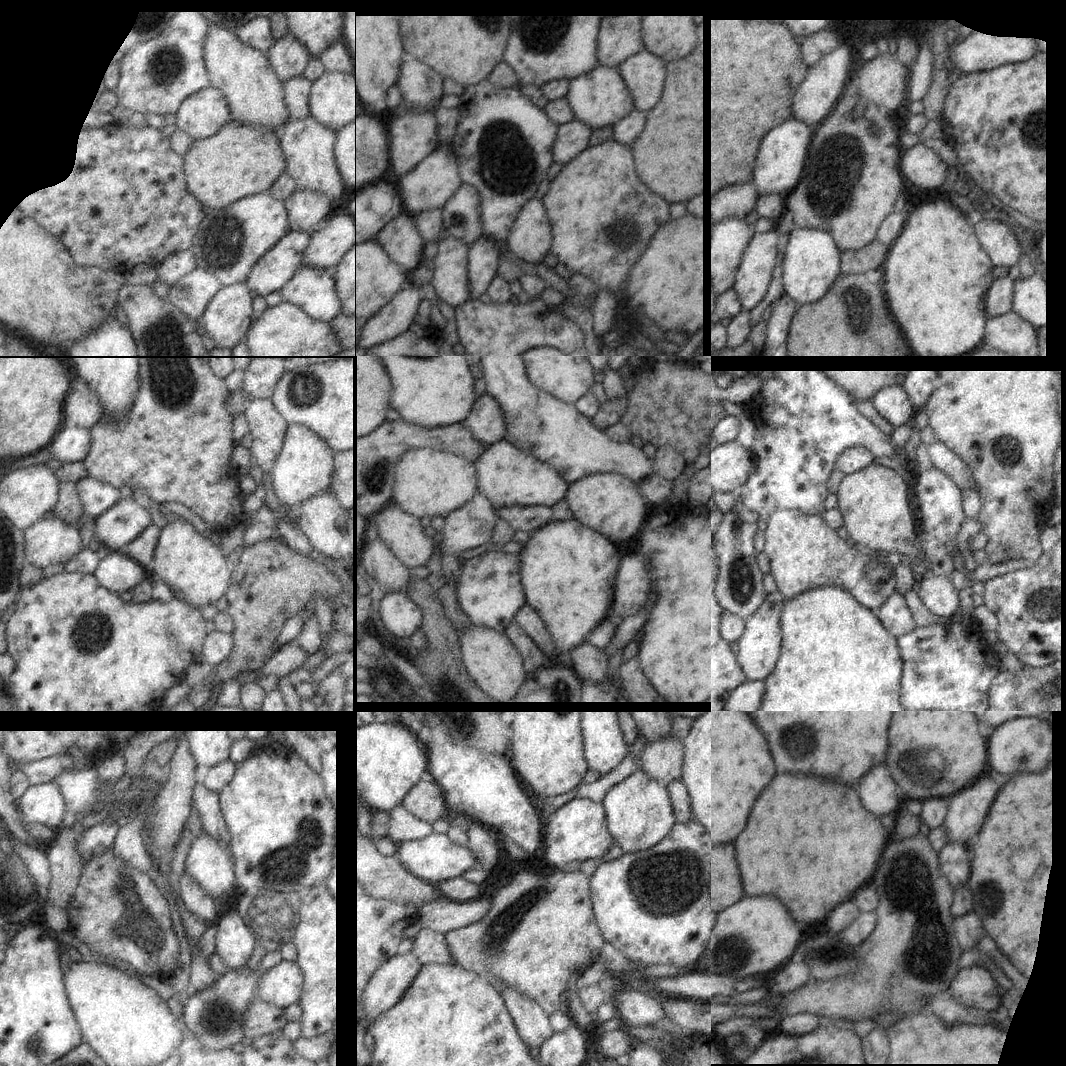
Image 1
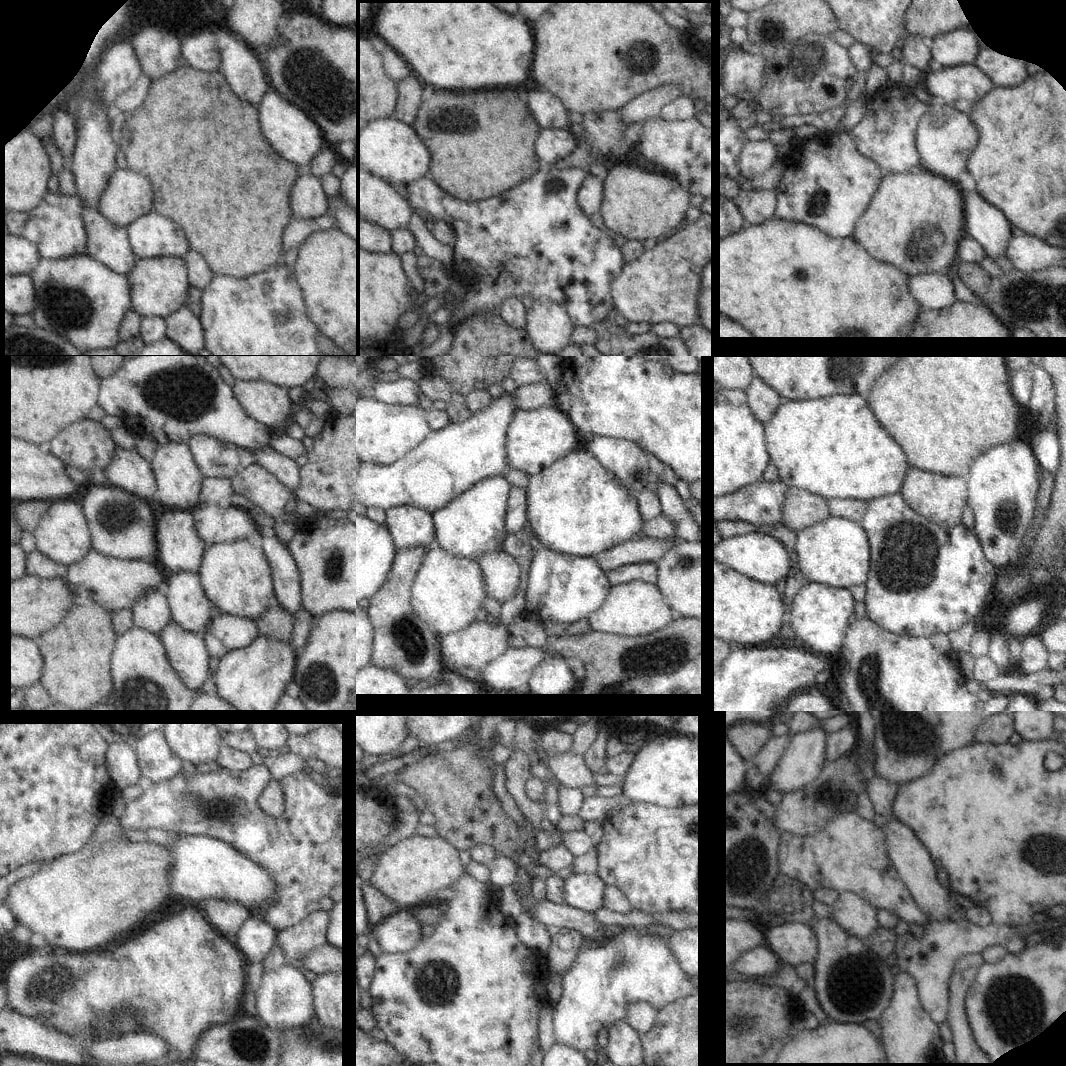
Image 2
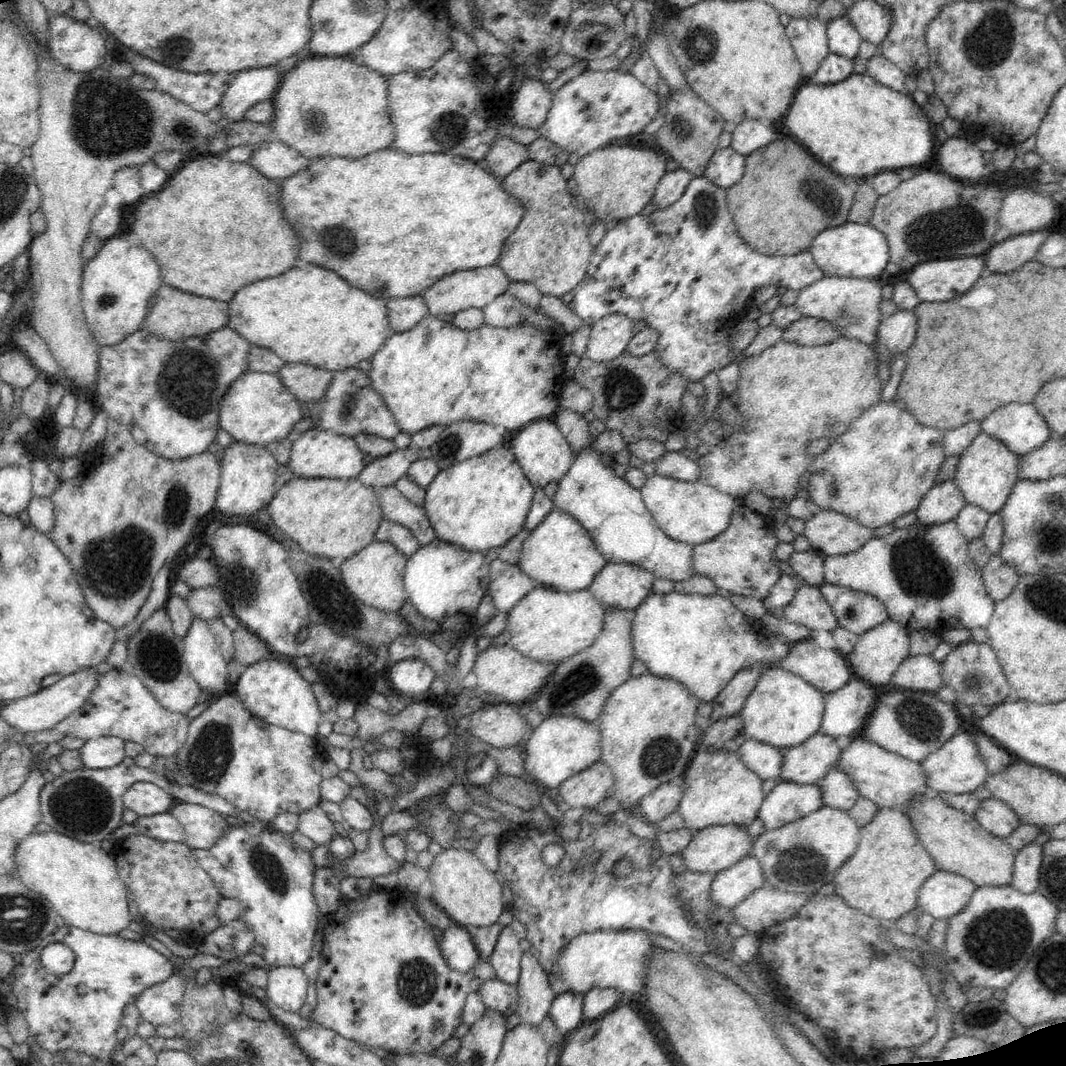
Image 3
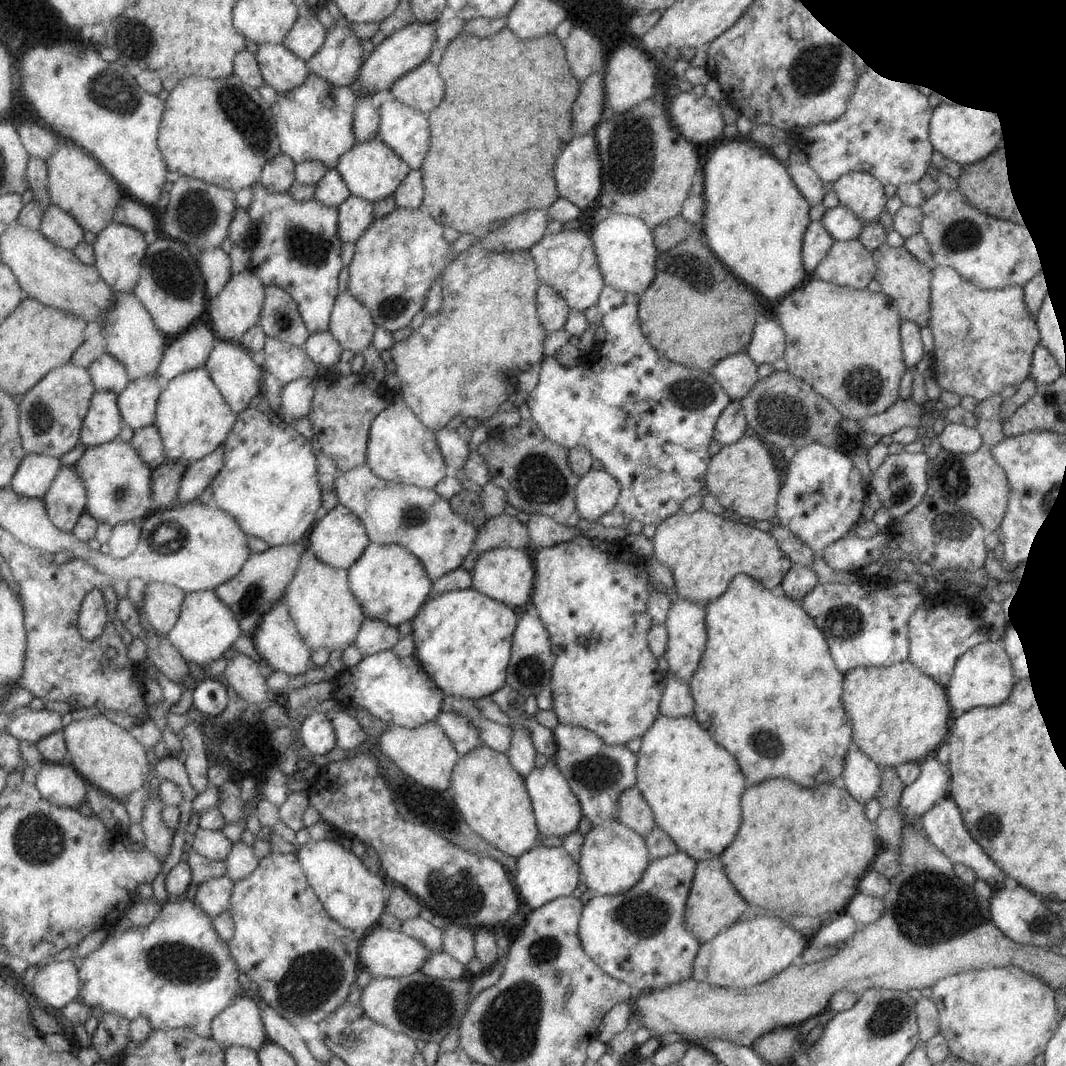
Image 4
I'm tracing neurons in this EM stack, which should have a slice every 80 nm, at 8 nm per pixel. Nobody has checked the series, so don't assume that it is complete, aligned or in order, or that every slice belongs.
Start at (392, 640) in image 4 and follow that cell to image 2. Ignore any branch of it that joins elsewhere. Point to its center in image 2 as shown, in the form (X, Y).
(501, 572)

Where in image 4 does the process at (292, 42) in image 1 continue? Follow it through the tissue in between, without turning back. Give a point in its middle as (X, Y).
(62, 228)

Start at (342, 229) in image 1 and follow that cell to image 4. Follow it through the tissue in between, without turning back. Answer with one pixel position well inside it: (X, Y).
(139, 405)

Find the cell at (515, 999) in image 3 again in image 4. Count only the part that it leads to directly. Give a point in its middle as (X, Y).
(7, 752)

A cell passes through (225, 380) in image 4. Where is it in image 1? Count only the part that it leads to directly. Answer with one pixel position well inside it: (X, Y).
(400, 239)

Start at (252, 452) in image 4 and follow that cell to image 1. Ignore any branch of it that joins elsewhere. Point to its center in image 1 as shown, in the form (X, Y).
(433, 388)

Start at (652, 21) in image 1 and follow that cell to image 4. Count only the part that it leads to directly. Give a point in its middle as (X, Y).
(422, 88)

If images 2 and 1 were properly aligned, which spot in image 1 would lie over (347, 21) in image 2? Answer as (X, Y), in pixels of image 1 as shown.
(903, 174)

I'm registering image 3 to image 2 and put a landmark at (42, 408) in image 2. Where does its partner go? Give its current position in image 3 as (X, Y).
(1035, 660)

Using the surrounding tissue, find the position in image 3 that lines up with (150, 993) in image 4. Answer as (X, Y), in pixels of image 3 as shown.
(249, 896)

